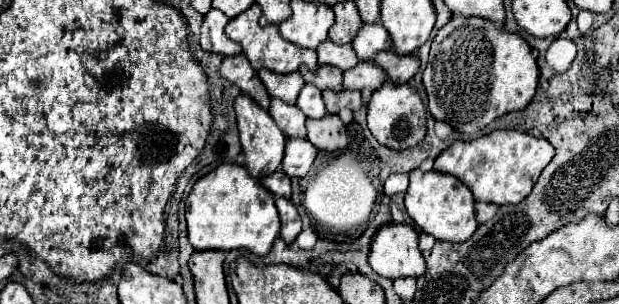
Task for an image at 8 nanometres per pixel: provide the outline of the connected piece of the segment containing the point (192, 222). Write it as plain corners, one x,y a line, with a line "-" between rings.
219,165
215,171
201,177
187,197
187,231
195,251
231,251
247,249
257,257
271,251
279,235
279,217
275,197
259,181
255,181
241,165

